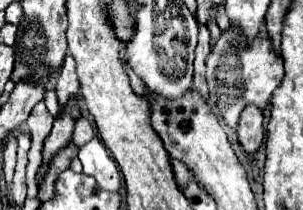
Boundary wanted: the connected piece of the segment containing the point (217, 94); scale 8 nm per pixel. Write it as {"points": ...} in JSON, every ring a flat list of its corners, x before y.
{"points":[[229,24,227,30,221,30,221,36,217,38,215,46,211,48,207,60,207,86,209,86,209,104,215,104,217,110,223,114,229,128,237,130,237,120,241,110,247,104,255,104,259,108,265,108,271,100,273,90,279,86,283,78,283,58,273,52,273,46,269,42,269,36,257,38,253,46,245,46,245,34,237,34,233,30,233,24]]}

